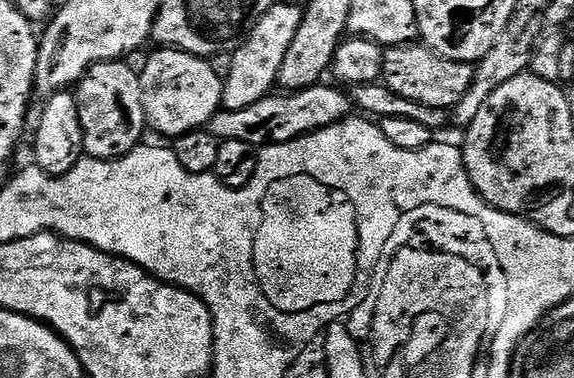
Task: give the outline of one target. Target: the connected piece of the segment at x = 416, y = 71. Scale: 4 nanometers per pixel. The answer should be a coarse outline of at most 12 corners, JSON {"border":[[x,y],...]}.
{"border":[[425,45],[383,52],[380,81],[406,100],[449,110],[473,64]]}

